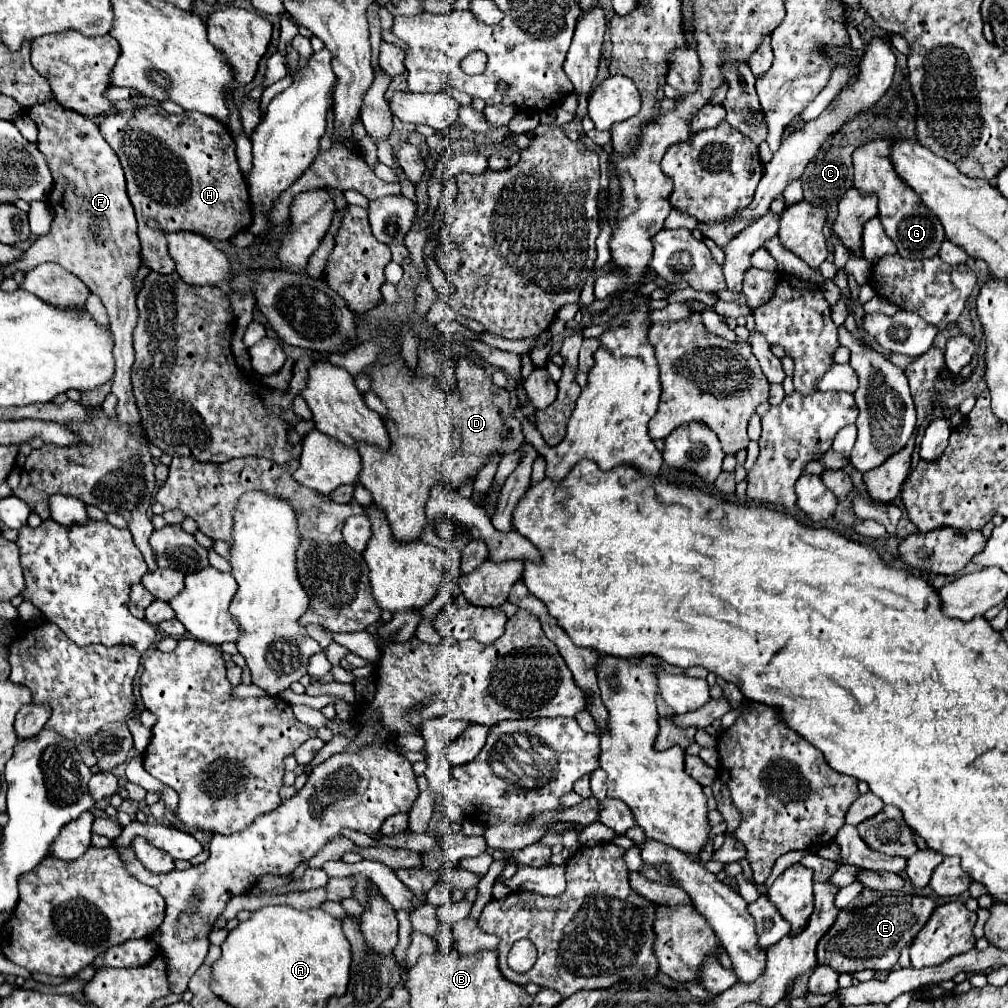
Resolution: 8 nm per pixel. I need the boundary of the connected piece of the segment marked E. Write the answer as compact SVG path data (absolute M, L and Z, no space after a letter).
M883 895L875 907L865 911L839 911L835 925L817 945L817 963L833 967L837 973L857 973L863 969L891 971L903 947L909 947L919 929L929 921L937 903L925 895Z

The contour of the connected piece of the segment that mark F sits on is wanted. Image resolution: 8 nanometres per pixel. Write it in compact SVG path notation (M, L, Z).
M55 99L29 109L29 117L39 127L37 147L45 155L53 175L53 189L49 193L53 223L49 233L33 241L21 261L3 267L5 277L11 277L15 271L27 273L41 263L57 263L69 273L77 275L93 293L101 297L115 335L113 355L117 361L117 371L111 393L117 397L117 419L129 427L131 433L137 433L141 431L141 417L131 393L131 367L133 329L137 323L135 277L141 259L137 221L133 205L127 197L123 167L109 143L101 137L99 127L89 117L75 113L73 109L65 109Z

